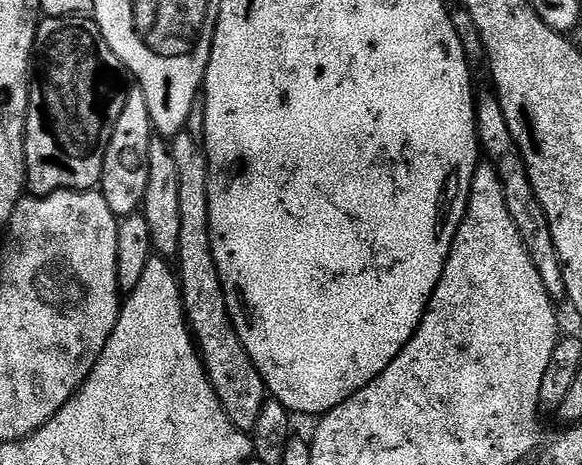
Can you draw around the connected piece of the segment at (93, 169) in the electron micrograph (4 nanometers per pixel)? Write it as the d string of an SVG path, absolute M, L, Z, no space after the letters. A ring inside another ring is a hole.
M56 16L39 23L34 39L30 106L26 109L26 188L33 195L89 192L101 185L106 147L116 118L120 118L120 110L126 105L128 88L122 85L121 75L115 61L104 51L104 41L93 19Z

